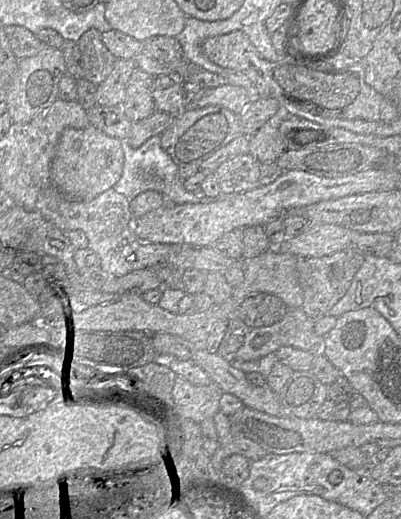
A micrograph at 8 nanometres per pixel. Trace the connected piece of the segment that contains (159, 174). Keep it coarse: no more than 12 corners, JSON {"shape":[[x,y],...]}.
{"shape":[[160,135],[138,148],[121,141],[112,188],[129,202],[148,190],[175,204],[206,199],[184,188]]}

